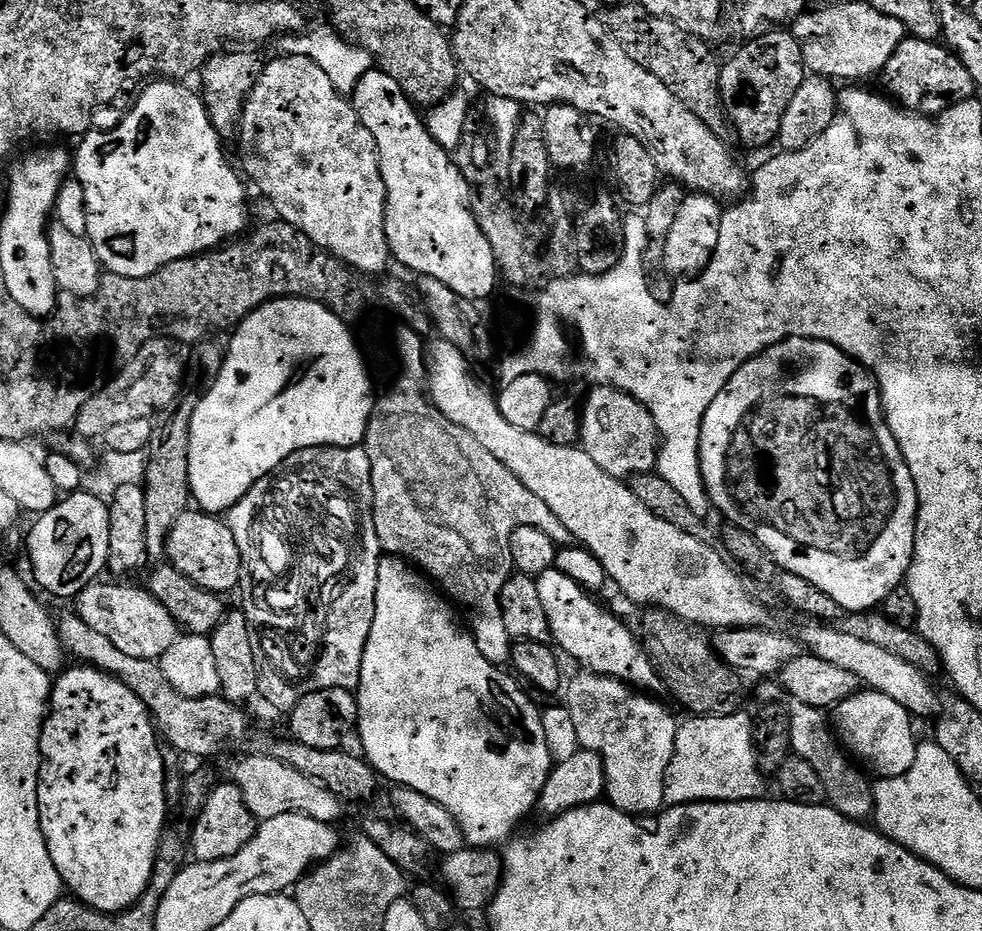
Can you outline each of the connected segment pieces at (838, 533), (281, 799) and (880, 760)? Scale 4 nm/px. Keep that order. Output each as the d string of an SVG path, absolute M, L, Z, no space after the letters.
M789 336L787 340L772 344L747 360L732 375L718 398L714 398L704 419L700 435L700 465L713 509L717 513L720 511L728 519L729 525L754 534L754 538L758 538L758 542L762 542L762 546L766 546L768 553L776 560L777 569L798 574L798 578L806 578L806 582L830 594L830 598L834 598L834 602L838 602L838 606L842 606L845 613L867 613L883 605L884 599L905 583L916 541L918 498L914 478L910 478L910 470L906 466L902 450L888 425L880 387L876 384L873 373L833 344L821 340L807 340L801 336Z
M248 754L236 768L235 784L242 790L242 798L246 806L256 815L257 821L278 818L278 814L301 812L322 822L332 824L343 814L345 805L339 796L319 784L314 778L300 774L286 762L278 762L269 756Z
M861 690L836 705L834 715L834 728L843 747L857 761L865 760L877 772L877 777L901 776L914 766L918 743L916 732L912 729L914 718L905 708L898 706L894 698L881 692Z

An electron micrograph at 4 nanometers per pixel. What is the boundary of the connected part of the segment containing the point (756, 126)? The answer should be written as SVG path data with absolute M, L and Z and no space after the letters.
M790 30L768 31L772 32L761 31L753 35L749 44L737 50L733 60L723 61L720 70L724 114L729 125L733 129L736 127L737 138L748 148L764 148L767 144L777 143L782 114L786 114L786 106L790 106L806 75L802 46L796 35Z

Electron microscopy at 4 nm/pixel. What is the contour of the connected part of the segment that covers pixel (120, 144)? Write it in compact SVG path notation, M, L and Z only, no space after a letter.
M163 78L149 83L135 97L136 105L117 128L109 132L89 131L79 141L80 149L74 152L74 176L86 194L86 238L108 272L126 278L146 278L170 262L219 249L249 227L245 181L237 169L236 173L228 165L220 149L222 138L210 122L203 99L186 85Z

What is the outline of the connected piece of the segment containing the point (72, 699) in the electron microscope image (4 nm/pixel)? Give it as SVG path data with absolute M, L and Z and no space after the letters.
M76 666L80 668L69 667L67 670L61 671L59 675L55 677L52 686L52 699L48 706L48 714L44 717L44 729L40 735L40 785L38 786L38 814L40 815L40 825L42 826L42 834L46 838L46 846L50 850L50 858L54 862L54 866L58 870L63 887L68 888L73 897L79 898L83 903L89 904L90 907L98 909L100 912L107 912L109 914L119 914L126 909L131 908L132 905L137 904L139 900L144 897L144 891L146 886L152 880L152 871L156 865L156 851L161 846L162 837L160 835L164 832L164 819L168 816L168 803L170 803L170 797L166 791L166 771L164 772L164 756L160 753L160 744L156 741L158 738L158 729L151 716L148 715L146 706L138 698L138 694L134 694L134 690L130 690L130 686L123 684L121 680L111 676L108 672L101 672L99 668L91 666Z

